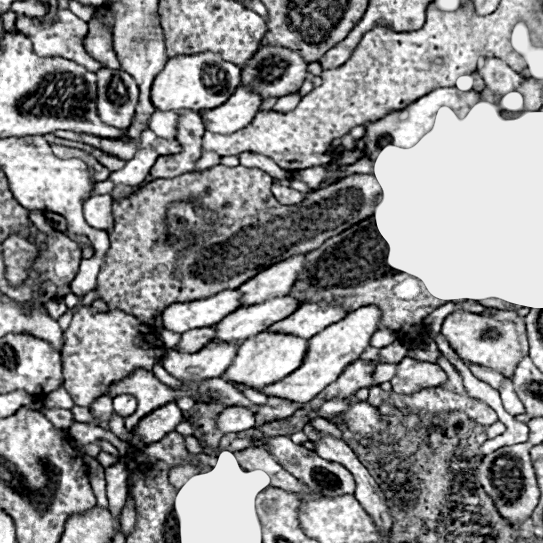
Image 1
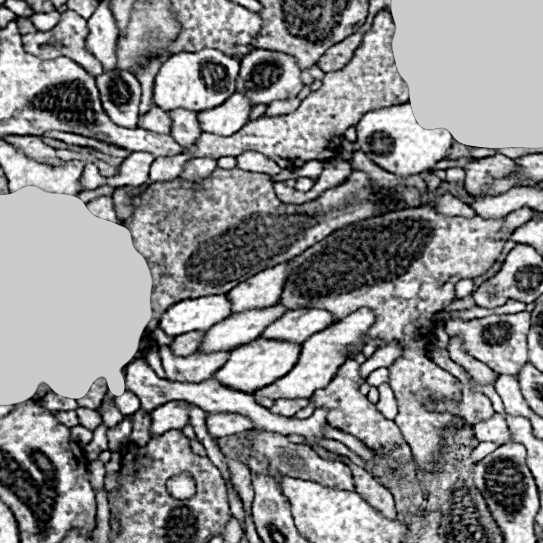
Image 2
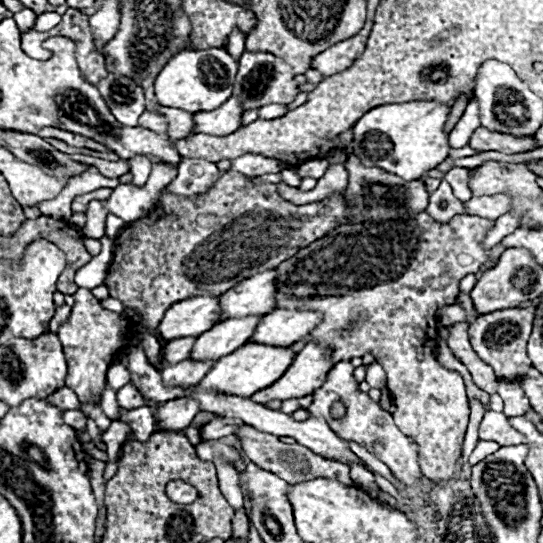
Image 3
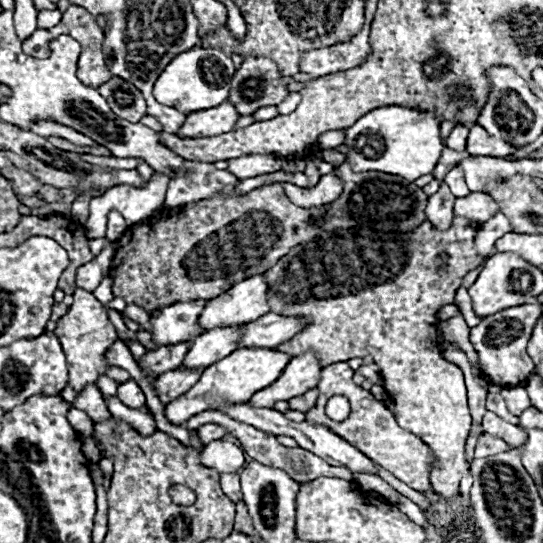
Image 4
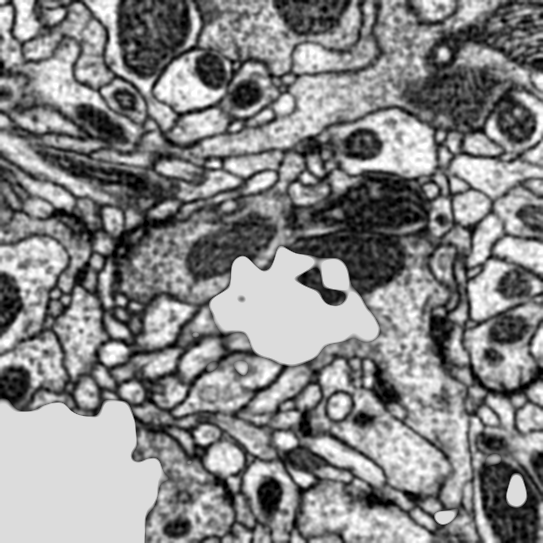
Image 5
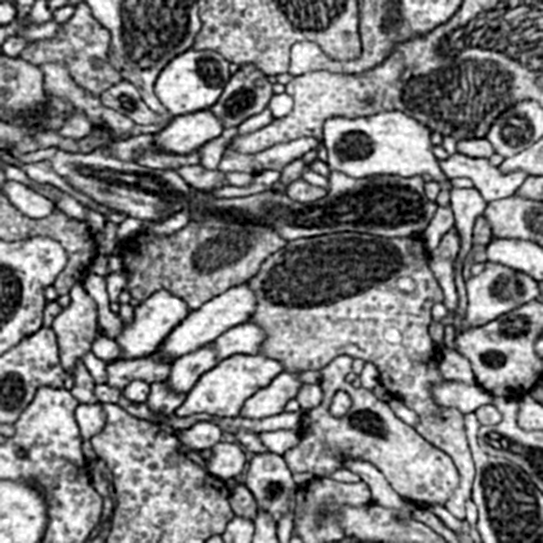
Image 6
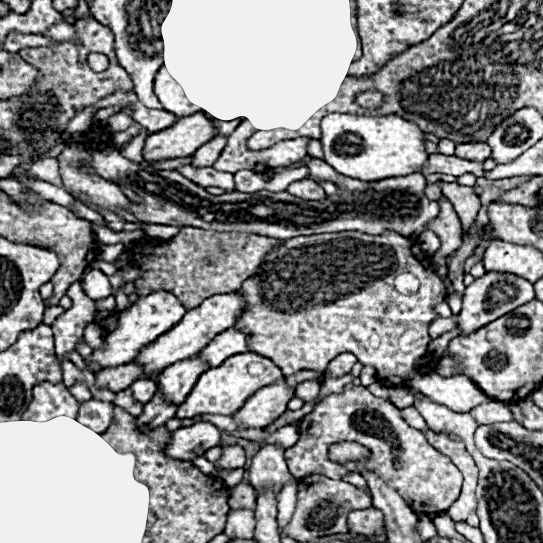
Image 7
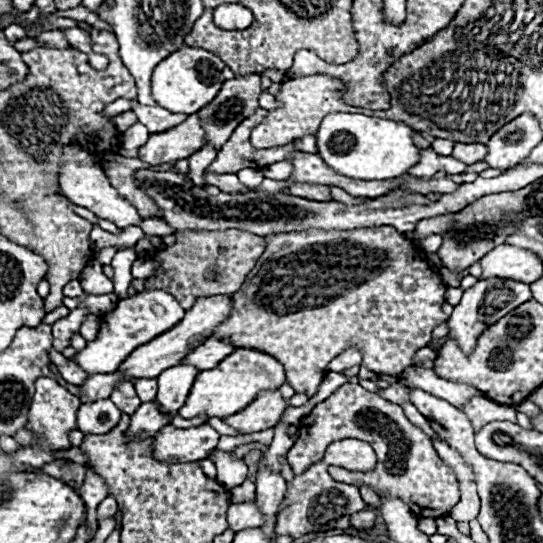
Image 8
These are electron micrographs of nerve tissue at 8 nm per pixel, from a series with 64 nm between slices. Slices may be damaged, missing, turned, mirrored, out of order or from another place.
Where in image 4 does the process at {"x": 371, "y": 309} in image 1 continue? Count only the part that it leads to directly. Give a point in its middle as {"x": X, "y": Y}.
{"x": 295, "y": 381}

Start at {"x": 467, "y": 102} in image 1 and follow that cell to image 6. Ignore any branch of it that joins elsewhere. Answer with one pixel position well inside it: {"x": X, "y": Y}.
{"x": 390, "y": 143}

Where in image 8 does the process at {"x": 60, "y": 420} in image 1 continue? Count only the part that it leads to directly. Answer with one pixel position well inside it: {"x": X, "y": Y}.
{"x": 98, "y": 418}

